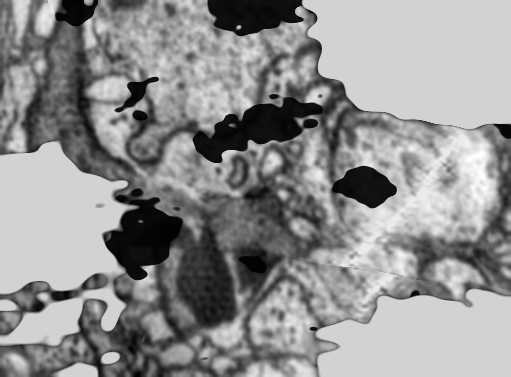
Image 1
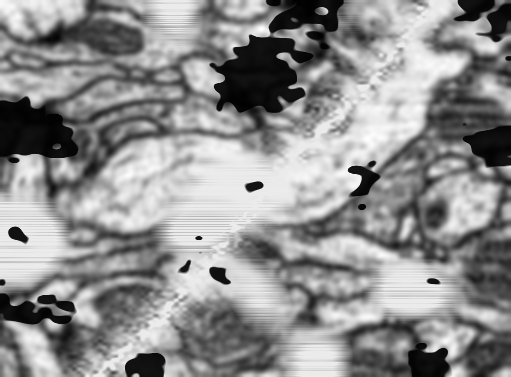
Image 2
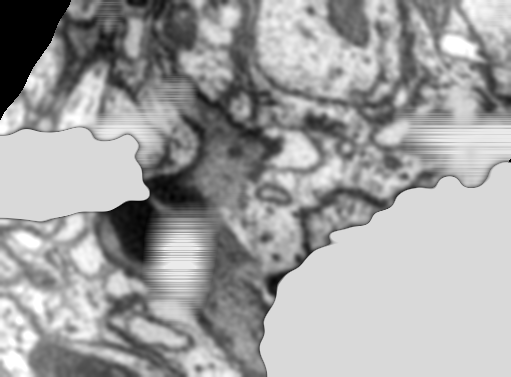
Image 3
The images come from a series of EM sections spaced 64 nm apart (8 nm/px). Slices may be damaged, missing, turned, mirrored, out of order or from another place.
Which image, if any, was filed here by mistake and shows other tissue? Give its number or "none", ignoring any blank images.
2

